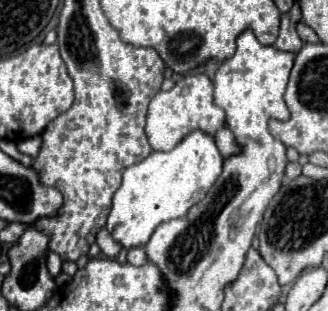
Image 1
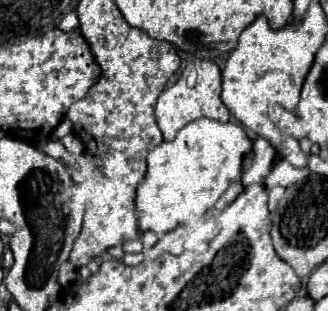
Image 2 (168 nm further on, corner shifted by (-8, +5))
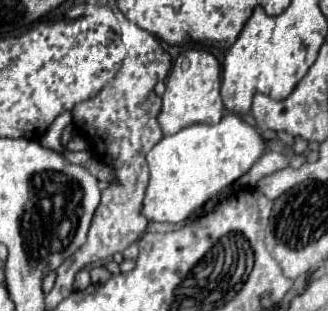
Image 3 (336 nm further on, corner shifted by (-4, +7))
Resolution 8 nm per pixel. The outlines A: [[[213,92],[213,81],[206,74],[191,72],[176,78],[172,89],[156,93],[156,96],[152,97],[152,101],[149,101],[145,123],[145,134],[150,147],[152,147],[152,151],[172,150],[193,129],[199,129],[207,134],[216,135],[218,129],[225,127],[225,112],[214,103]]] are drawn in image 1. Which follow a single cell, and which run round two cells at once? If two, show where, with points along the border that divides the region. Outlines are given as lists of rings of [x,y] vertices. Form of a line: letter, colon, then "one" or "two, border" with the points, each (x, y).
A: one

